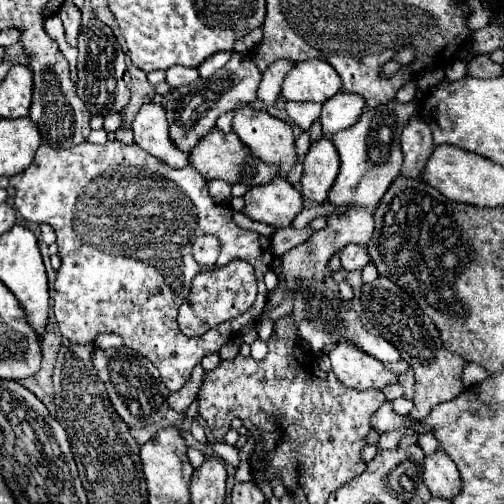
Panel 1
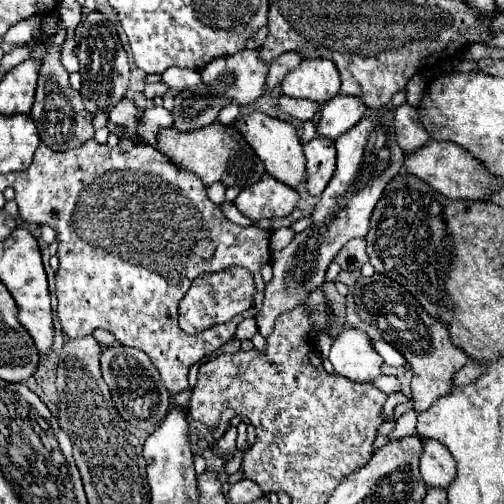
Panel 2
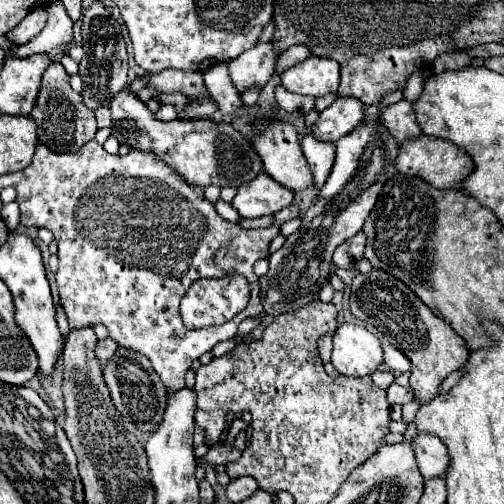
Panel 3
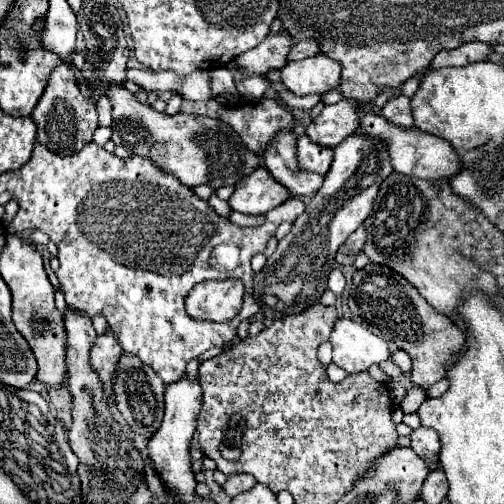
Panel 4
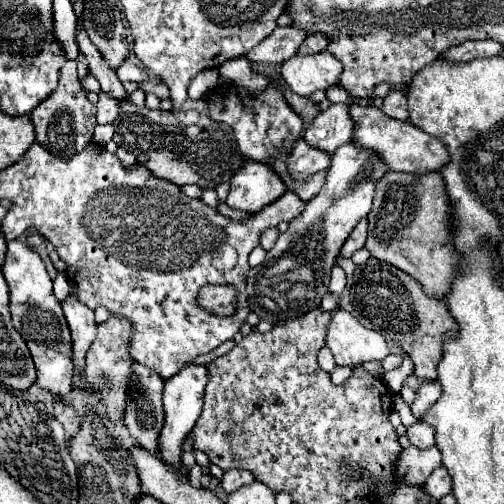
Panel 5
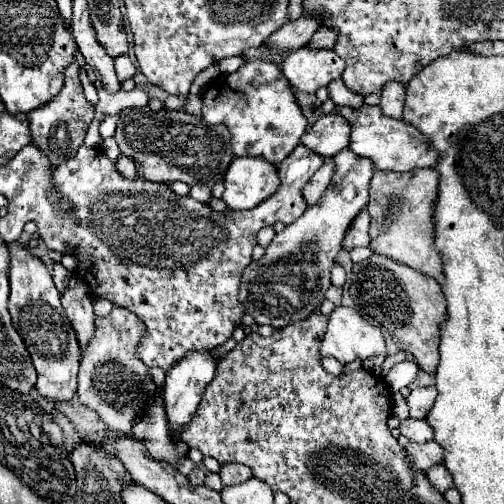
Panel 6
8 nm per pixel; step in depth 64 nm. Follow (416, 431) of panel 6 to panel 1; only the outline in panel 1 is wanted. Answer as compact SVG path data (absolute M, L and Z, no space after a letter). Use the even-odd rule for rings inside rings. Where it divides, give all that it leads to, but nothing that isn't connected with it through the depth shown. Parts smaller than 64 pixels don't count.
M436 452L426 456L424 462L424 484L432 496L452 500L462 490L462 480L456 464L446 452Z

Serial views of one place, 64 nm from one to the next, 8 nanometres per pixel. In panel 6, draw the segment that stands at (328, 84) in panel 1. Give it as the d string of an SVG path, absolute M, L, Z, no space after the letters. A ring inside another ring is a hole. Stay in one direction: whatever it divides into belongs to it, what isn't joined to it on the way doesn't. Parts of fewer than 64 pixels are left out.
M298 48L290 52L282 62L282 74L290 86L298 92L316 92L338 80L344 72L344 60L332 50Z

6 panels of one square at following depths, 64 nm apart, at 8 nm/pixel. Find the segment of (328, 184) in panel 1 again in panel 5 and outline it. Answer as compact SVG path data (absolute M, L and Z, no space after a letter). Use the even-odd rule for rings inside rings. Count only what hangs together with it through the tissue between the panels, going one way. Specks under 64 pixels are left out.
M298 140L292 148L290 160L288 160L288 172L296 180L304 180L312 176L314 172L326 170L330 166L330 154L318 148L308 146L304 140Z

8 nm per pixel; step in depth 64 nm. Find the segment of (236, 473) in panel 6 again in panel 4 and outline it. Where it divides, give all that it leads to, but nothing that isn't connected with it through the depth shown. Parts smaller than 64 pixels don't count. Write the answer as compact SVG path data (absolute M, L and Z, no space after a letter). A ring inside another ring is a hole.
M236 474L236 476L228 476L226 484L224 484L224 492L230 498L236 498L242 492L248 492L250 488L256 486L256 478L248 476L248 474Z

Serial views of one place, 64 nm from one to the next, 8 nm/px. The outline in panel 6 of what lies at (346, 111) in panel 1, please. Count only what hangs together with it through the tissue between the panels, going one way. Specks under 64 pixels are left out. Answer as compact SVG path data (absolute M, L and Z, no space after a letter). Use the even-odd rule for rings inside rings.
M338 112L324 114L302 136L302 144L312 152L332 158L350 142L350 124Z

